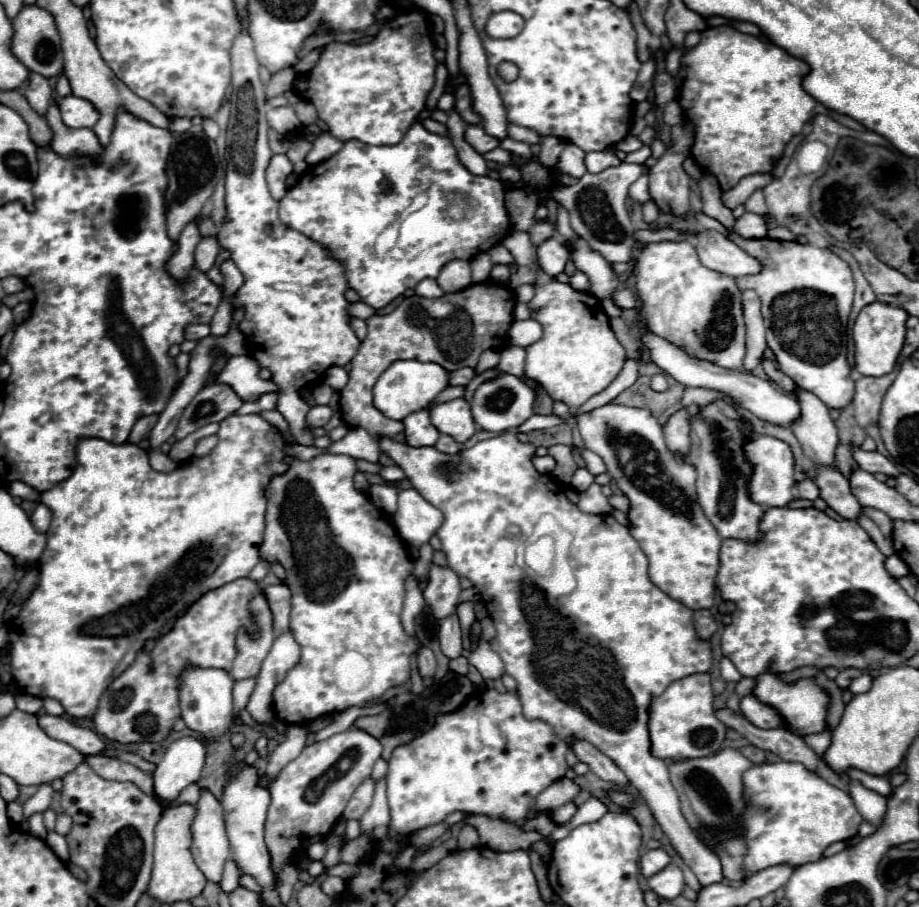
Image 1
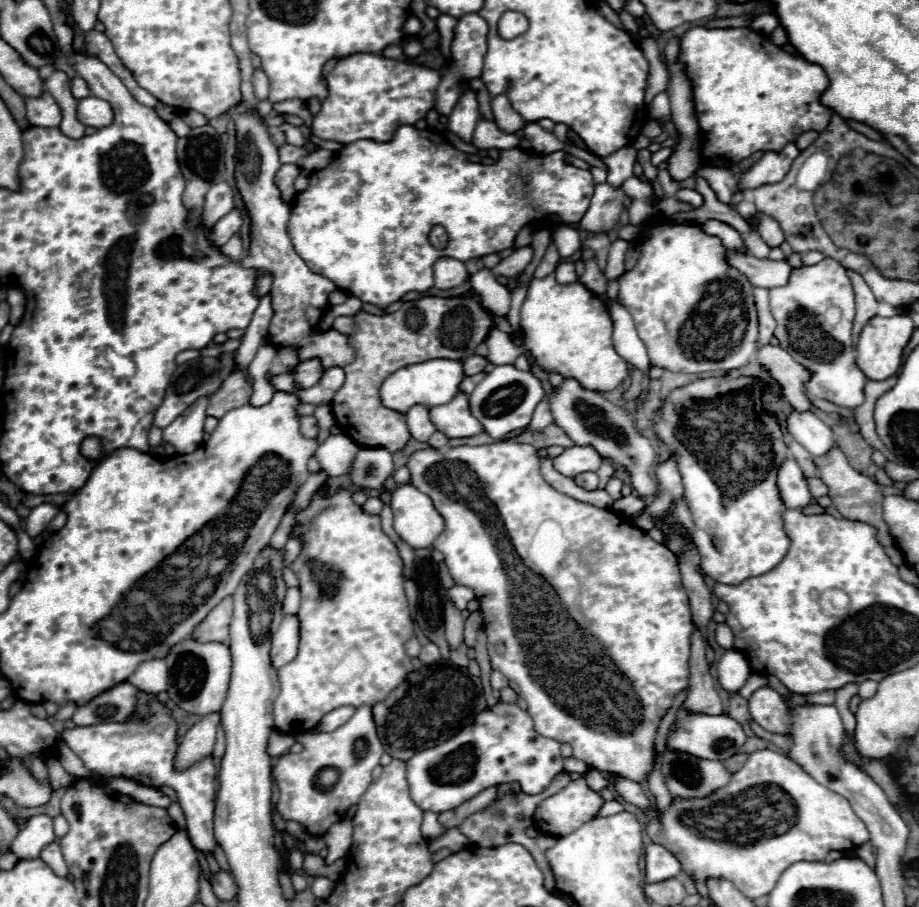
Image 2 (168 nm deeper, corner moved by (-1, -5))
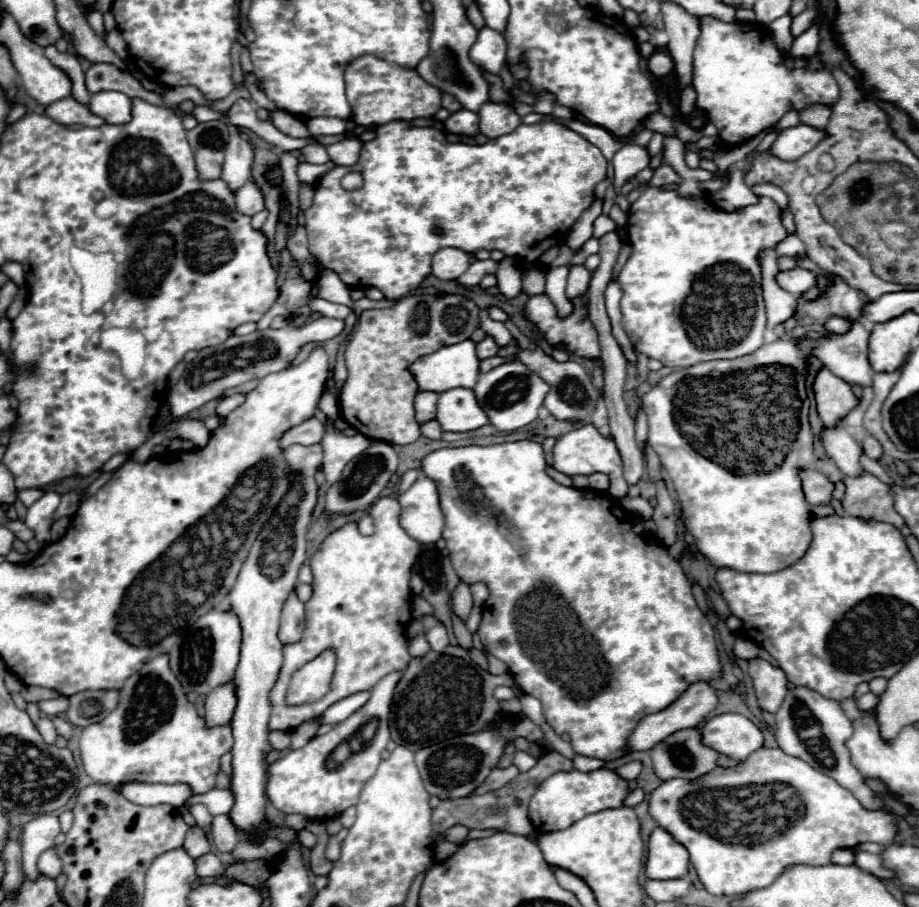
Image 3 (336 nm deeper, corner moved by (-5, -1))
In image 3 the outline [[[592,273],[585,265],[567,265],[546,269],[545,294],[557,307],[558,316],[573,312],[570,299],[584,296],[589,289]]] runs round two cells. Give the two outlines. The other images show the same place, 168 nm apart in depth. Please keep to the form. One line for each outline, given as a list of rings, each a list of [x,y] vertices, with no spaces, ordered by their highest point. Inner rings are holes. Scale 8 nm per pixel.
[[[570,265],[546,269],[546,286],[544,293],[555,303],[558,316],[560,317],[568,316],[570,312],[573,312],[571,301],[567,299],[566,295],[569,267]]]
[[[570,265],[566,282],[567,299],[586,295],[591,277],[592,273],[585,265]]]

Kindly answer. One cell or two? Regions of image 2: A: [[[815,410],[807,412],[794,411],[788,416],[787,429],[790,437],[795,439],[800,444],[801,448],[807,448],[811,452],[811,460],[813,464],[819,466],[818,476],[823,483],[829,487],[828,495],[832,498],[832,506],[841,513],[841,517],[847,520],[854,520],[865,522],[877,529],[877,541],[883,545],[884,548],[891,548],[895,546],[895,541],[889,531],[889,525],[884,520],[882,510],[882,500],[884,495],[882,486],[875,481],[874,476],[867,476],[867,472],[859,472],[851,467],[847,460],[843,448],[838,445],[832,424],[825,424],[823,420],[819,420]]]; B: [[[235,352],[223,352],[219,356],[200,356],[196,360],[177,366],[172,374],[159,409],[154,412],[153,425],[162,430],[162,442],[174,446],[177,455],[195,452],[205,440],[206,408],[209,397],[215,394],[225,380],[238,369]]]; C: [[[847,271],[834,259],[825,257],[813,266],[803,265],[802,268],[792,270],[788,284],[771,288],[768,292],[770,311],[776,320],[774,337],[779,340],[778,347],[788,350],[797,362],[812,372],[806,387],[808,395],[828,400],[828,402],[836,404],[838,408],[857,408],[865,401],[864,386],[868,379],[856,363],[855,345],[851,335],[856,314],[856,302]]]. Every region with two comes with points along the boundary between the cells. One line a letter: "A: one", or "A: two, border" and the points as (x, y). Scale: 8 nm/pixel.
A: two, border (837, 445), (820, 457), (812, 460)
B: two, border (208, 397), (204, 395), (198, 398), (163, 429)
C: one

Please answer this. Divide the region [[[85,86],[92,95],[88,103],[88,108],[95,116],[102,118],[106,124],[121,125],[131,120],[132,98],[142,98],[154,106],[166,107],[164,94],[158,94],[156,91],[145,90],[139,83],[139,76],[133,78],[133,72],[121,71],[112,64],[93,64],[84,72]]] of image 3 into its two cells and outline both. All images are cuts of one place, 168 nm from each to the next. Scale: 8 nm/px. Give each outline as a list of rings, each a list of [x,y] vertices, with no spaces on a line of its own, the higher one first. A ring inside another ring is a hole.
[[[93,64],[84,72],[85,86],[92,95],[96,92],[117,91],[123,92],[132,98],[142,98],[154,106],[166,107],[164,94],[145,90],[139,83],[139,76],[133,78],[133,72],[121,71],[112,64]]]
[[[103,91],[92,94],[88,108],[106,124],[121,125],[131,120],[132,99],[123,92]]]

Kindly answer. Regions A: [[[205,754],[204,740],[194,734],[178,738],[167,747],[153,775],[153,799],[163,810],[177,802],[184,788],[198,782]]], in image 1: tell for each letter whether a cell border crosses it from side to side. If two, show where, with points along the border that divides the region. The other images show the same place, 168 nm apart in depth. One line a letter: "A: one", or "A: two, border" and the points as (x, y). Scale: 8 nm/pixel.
A: one

